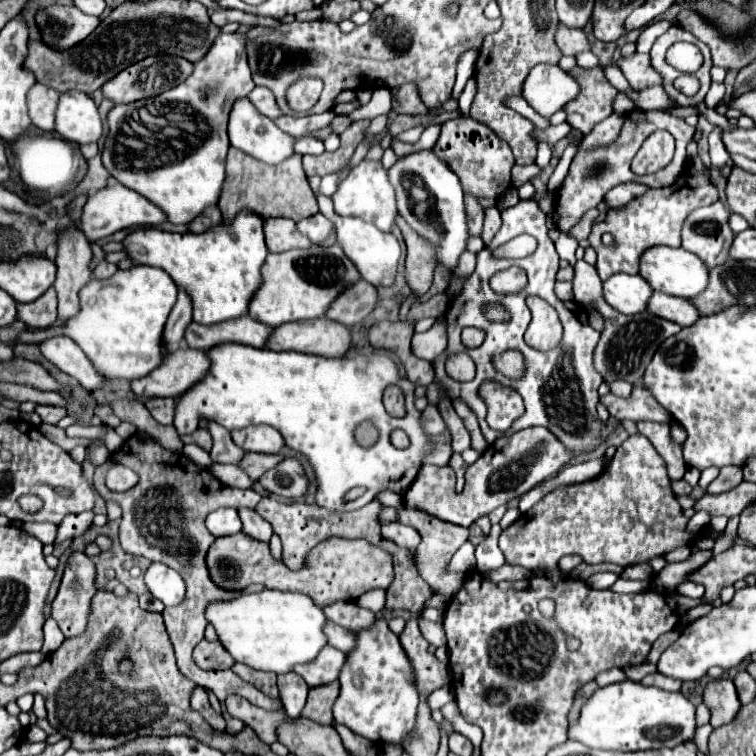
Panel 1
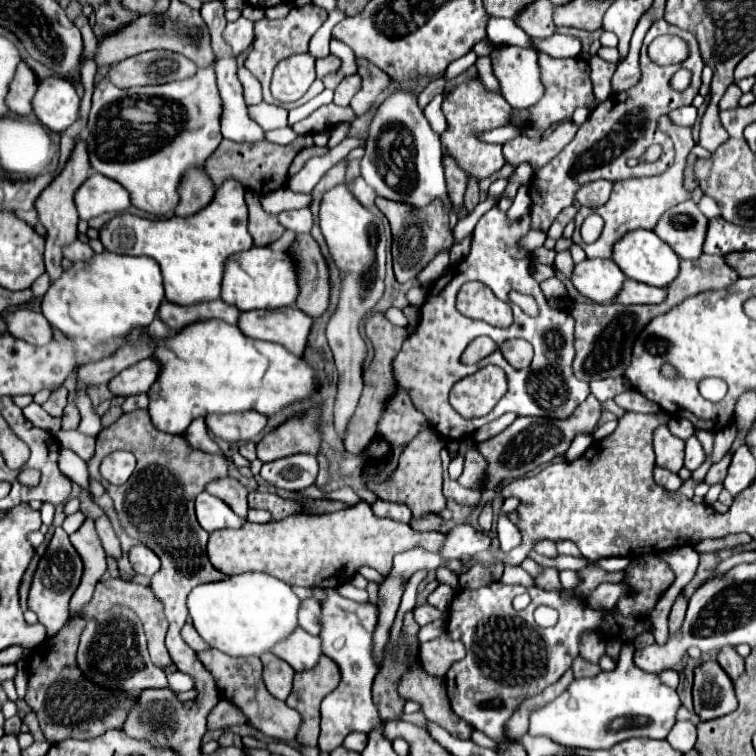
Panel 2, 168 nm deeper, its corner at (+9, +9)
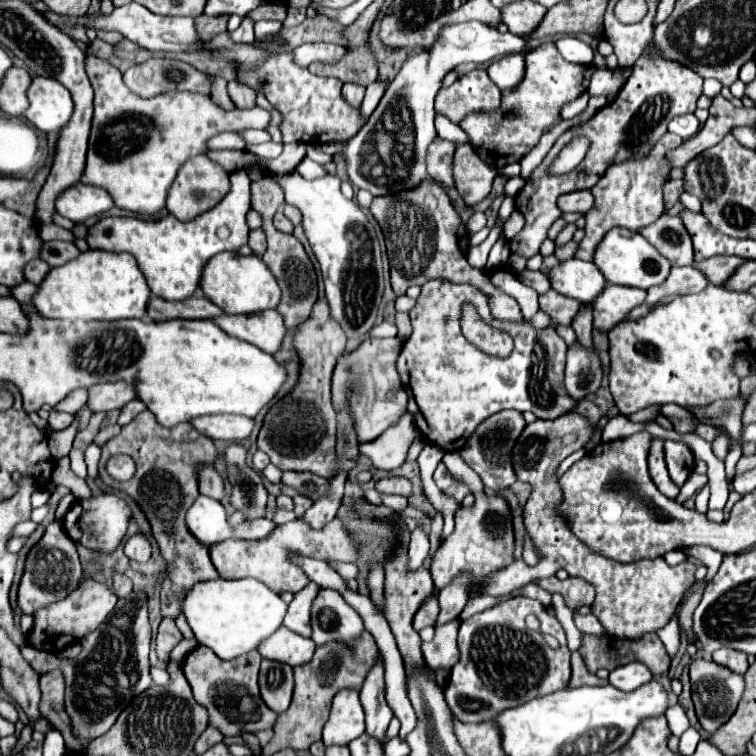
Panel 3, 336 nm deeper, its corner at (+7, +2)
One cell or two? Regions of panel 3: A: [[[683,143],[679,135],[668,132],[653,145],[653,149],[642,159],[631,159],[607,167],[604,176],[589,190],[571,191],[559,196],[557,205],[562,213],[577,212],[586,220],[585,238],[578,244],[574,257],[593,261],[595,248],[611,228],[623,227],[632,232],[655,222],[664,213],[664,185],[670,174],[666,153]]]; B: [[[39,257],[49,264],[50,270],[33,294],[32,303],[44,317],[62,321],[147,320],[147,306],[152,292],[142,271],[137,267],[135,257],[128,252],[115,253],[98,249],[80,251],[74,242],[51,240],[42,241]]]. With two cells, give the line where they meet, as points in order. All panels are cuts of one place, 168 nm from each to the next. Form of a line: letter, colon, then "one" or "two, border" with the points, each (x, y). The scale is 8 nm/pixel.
A: two, border (591, 189), (593, 207), (583, 214)
B: two, border (80, 251), (78, 256), (72, 257), (65, 263), (50, 267)

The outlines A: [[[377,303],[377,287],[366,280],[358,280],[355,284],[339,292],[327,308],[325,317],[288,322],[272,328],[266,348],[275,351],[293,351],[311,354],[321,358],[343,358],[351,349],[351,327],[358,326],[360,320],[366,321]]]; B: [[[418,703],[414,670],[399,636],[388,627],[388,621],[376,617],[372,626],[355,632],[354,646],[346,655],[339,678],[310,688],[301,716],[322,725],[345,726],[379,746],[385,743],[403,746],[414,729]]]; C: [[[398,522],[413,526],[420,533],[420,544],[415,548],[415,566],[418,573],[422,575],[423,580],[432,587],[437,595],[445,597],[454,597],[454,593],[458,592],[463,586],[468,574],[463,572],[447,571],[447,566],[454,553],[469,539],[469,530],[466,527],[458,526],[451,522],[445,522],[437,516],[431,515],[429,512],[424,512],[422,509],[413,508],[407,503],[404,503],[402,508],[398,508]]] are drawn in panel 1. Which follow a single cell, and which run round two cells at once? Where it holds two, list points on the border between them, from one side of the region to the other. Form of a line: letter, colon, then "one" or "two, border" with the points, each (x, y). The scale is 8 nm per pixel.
A: two, border (325, 318), (338, 321), (349, 328)
B: two, border (337, 678), (339, 692), (331, 709), (333, 724)
C: one

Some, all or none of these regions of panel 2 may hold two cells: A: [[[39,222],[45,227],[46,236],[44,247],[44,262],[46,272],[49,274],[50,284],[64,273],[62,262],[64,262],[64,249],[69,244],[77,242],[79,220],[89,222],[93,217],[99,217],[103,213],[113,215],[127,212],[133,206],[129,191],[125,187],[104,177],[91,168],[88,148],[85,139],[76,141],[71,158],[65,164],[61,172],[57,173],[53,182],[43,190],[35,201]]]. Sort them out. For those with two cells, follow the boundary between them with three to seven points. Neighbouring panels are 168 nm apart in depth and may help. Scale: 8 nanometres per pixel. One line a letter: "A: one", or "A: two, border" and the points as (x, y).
A: two, border (92, 170), (74, 193), (74, 203), (80, 218)

